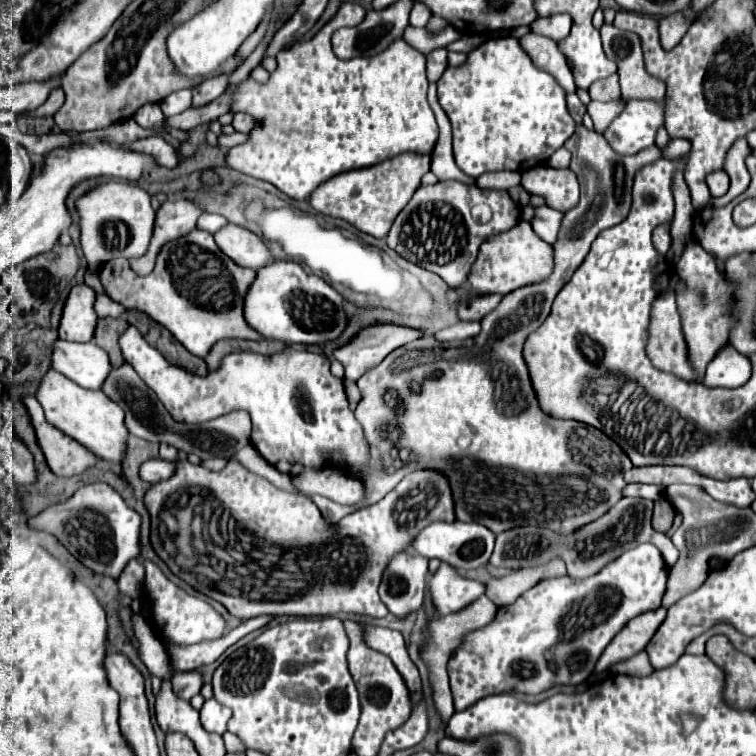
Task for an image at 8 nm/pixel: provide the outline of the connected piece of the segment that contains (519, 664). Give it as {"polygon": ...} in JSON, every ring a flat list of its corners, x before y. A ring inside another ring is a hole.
{"polygon":[[641,543,639,547,625,551,621,557,617,557,599,573,587,579,571,579,563,575,563,577,540,581,521,595,515,603,501,607,491,625,467,635,463,639,463,647,459,647,451,655,447,669,449,669,449,679,451,679,455,711,467,709,479,697,487,697,487,695,503,693,511,689,537,695,557,685,559,683,557,677,563,677,563,685,583,683,591,675,599,655,605,651,605,647,615,637,615,633,619,633,629,619,643,613,645,609,657,609,657,603,661,603,661,593,665,593,665,587,667,587,667,573,669,573,669,567,663,561,661,551,651,543],[569,617,579,617,581,625,585,625,585,617,587,617,591,621,589,629,581,629,577,635,567,635,565,623]]}

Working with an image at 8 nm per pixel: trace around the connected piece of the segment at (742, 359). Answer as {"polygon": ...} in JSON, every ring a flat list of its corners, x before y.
{"polygon":[[731,345,723,347,707,365,703,383,709,387,741,387,751,377,751,359]]}

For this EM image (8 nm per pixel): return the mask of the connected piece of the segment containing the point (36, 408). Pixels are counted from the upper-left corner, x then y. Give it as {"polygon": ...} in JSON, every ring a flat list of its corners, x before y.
{"polygon":[[25,397,25,405,31,413,31,421,37,433,37,441,45,453,47,465,55,475,71,477,83,473,87,467,97,463,97,457,89,453,81,443,45,421,43,409,35,397]]}

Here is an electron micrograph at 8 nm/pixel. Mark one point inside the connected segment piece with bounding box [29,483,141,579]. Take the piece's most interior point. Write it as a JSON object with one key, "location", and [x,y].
{"location":[96,525]}

